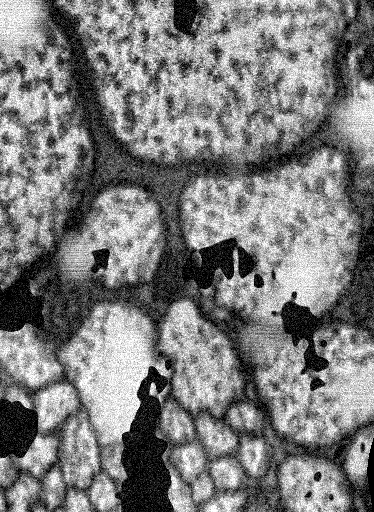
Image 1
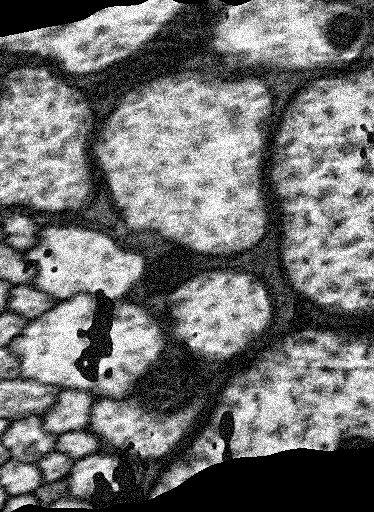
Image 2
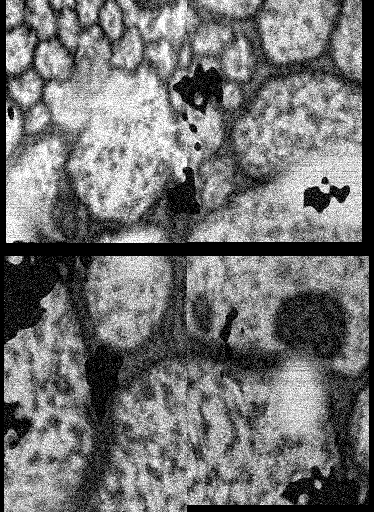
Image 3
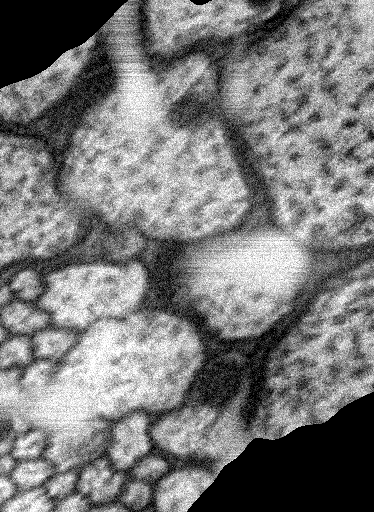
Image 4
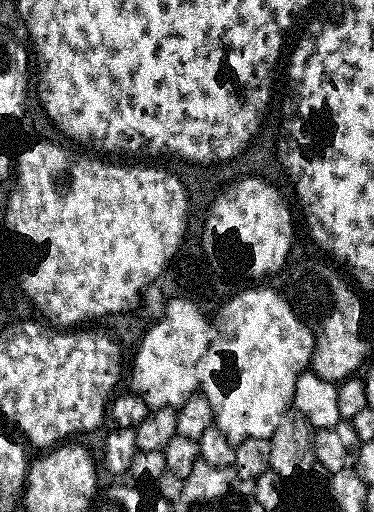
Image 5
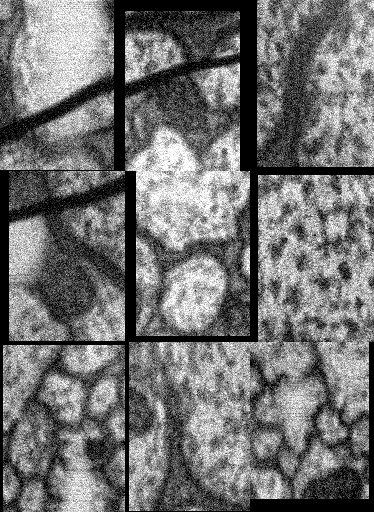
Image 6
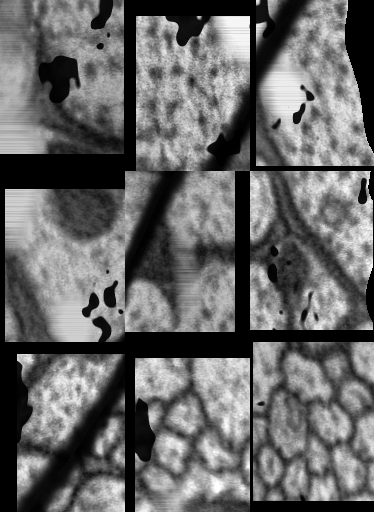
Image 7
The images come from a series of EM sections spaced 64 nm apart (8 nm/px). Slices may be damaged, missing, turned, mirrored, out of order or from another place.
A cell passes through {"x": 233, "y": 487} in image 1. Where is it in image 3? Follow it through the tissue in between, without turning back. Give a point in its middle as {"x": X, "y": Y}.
{"x": 209, "y": 39}

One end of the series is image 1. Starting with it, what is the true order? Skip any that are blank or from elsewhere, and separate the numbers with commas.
1, 2, 6, 5, 4, 7, 3

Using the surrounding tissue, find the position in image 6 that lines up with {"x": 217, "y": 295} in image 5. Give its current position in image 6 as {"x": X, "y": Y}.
{"x": 205, "y": 125}

